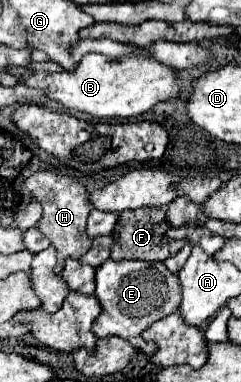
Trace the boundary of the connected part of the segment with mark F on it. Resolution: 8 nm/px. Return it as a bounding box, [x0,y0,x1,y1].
[112,209,186,261]

